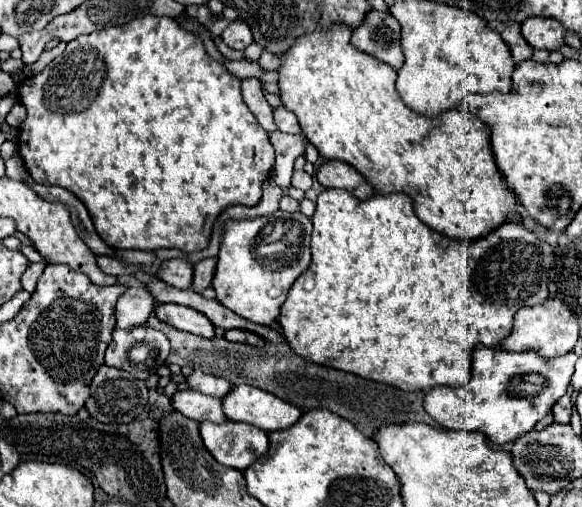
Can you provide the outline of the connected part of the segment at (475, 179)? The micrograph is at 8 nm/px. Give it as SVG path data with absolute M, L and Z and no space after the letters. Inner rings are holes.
M335 25L327 31L319 29L301 37L281 61L281 103L297 115L305 137L317 147L319 155L353 165L377 193L409 195L415 205L415 215L449 239L477 241L497 229L497 225L517 221L517 197L509 191L505 177L495 165L489 127L469 111L459 109L445 111L435 119L415 113L395 89L397 71L363 51L355 51L349 39L351 29L345 25Z

